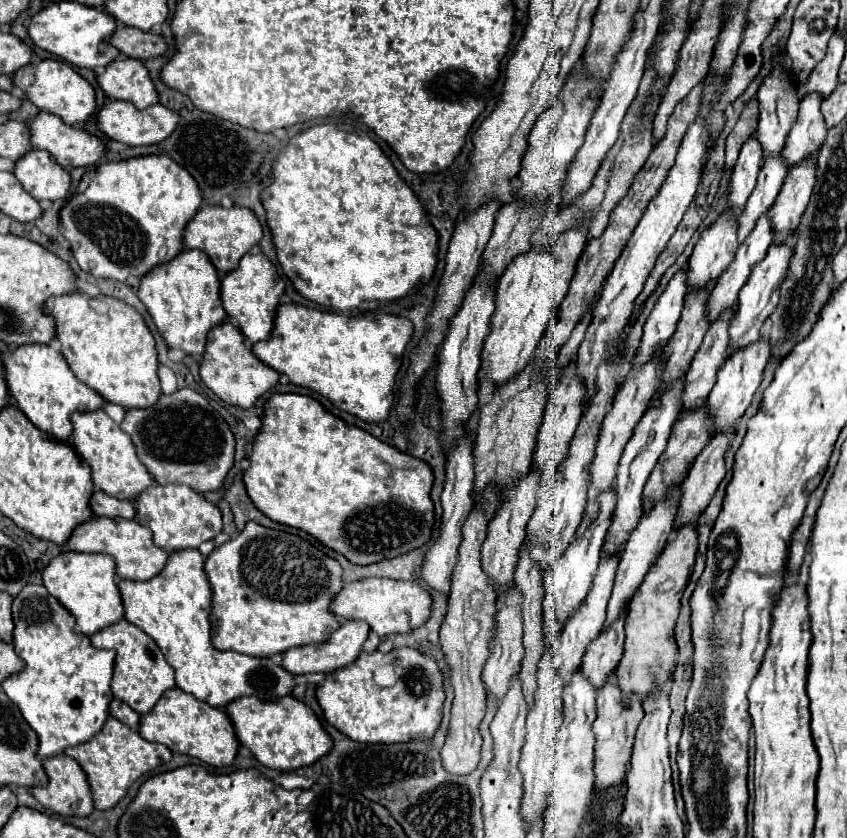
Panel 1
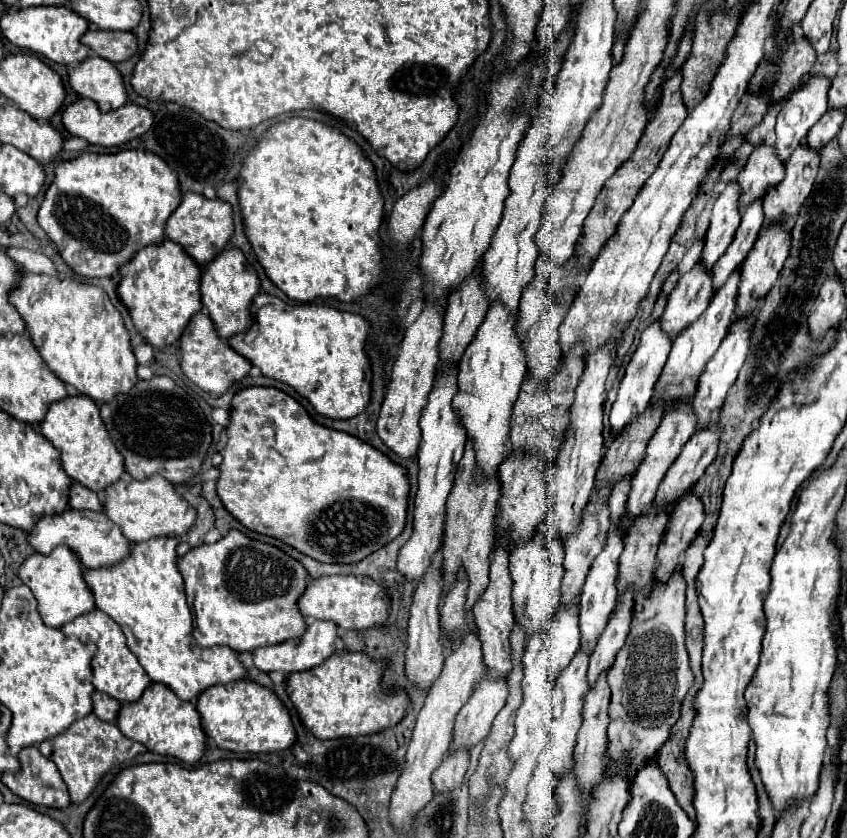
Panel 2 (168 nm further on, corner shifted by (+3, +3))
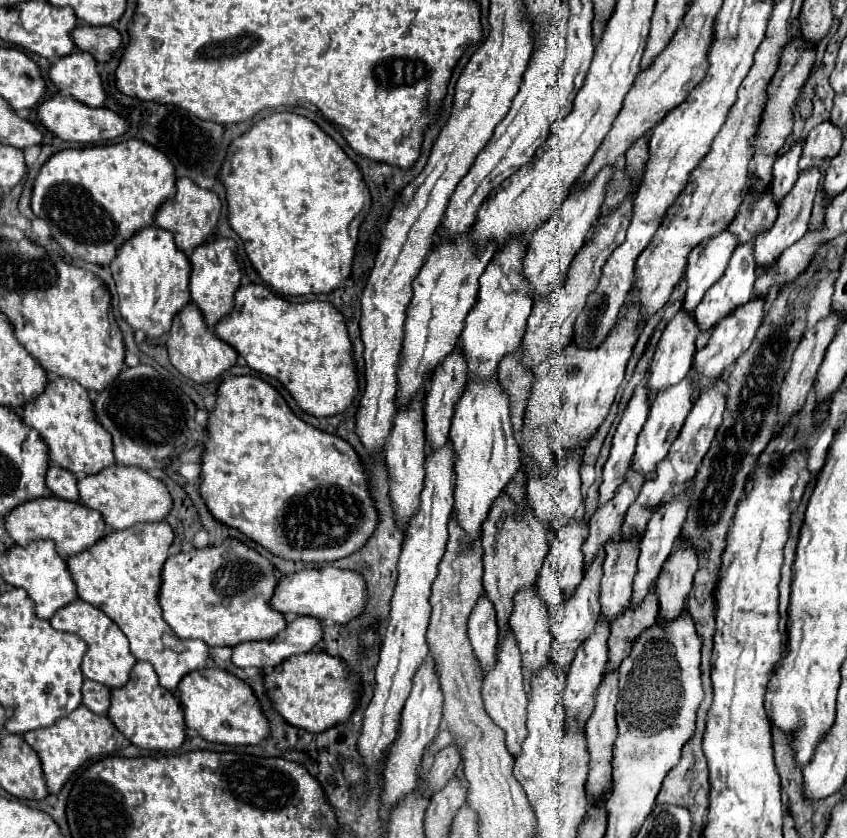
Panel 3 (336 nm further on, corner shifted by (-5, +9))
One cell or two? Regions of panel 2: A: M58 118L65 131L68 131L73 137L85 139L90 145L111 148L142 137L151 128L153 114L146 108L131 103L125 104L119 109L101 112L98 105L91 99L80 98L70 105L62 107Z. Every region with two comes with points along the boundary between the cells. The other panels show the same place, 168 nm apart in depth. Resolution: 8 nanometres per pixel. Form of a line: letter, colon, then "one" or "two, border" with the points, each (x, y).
A: one

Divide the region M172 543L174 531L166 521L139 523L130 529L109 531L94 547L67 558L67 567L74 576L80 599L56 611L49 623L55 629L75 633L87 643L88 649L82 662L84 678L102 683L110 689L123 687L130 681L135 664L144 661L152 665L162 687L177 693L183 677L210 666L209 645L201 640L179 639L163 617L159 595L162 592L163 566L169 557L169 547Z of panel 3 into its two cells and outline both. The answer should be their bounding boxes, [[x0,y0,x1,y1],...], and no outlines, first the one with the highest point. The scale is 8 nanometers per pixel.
[[67,521,210,693],[49,599,138,689]]

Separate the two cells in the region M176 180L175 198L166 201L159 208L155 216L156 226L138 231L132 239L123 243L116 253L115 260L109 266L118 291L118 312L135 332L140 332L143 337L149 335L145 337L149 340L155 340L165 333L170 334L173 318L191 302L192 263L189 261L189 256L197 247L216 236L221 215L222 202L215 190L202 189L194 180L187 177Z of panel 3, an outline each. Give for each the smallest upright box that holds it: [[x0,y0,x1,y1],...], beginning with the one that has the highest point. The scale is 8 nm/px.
[[155,177,222,256],[110,227,192,340]]

